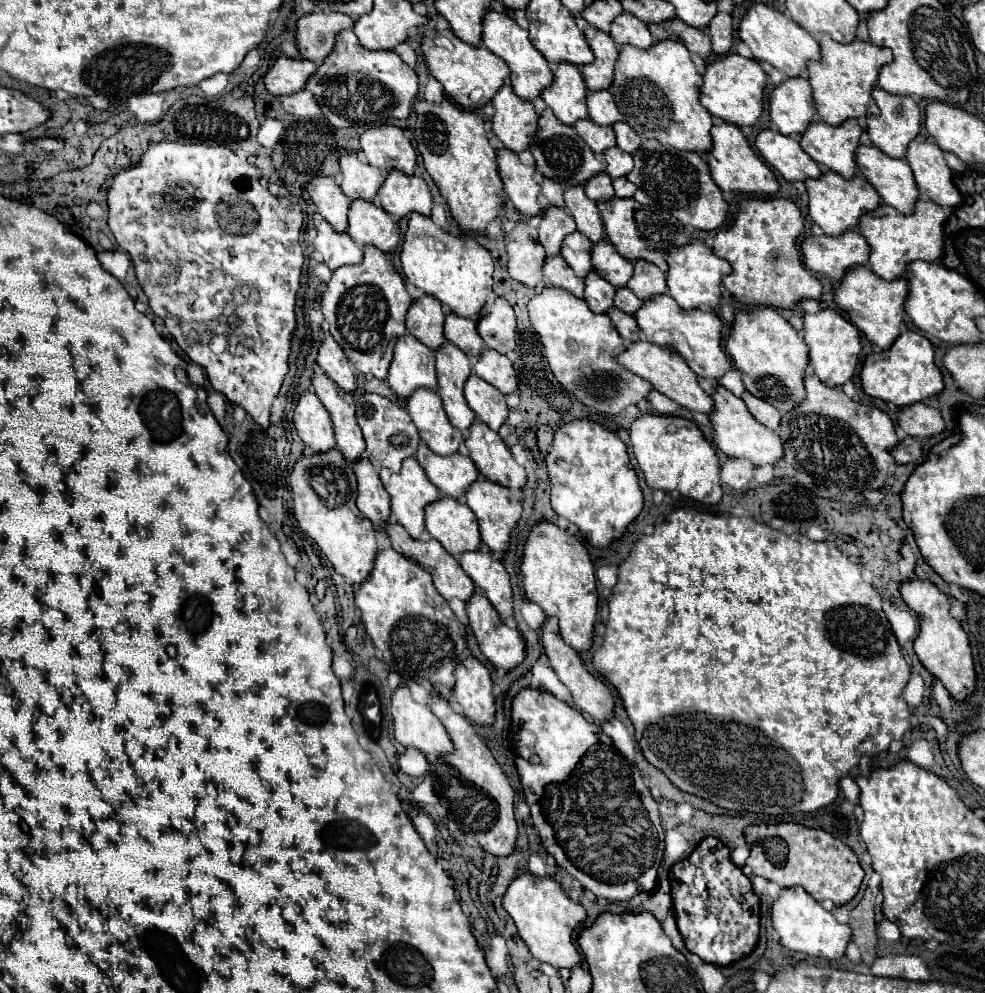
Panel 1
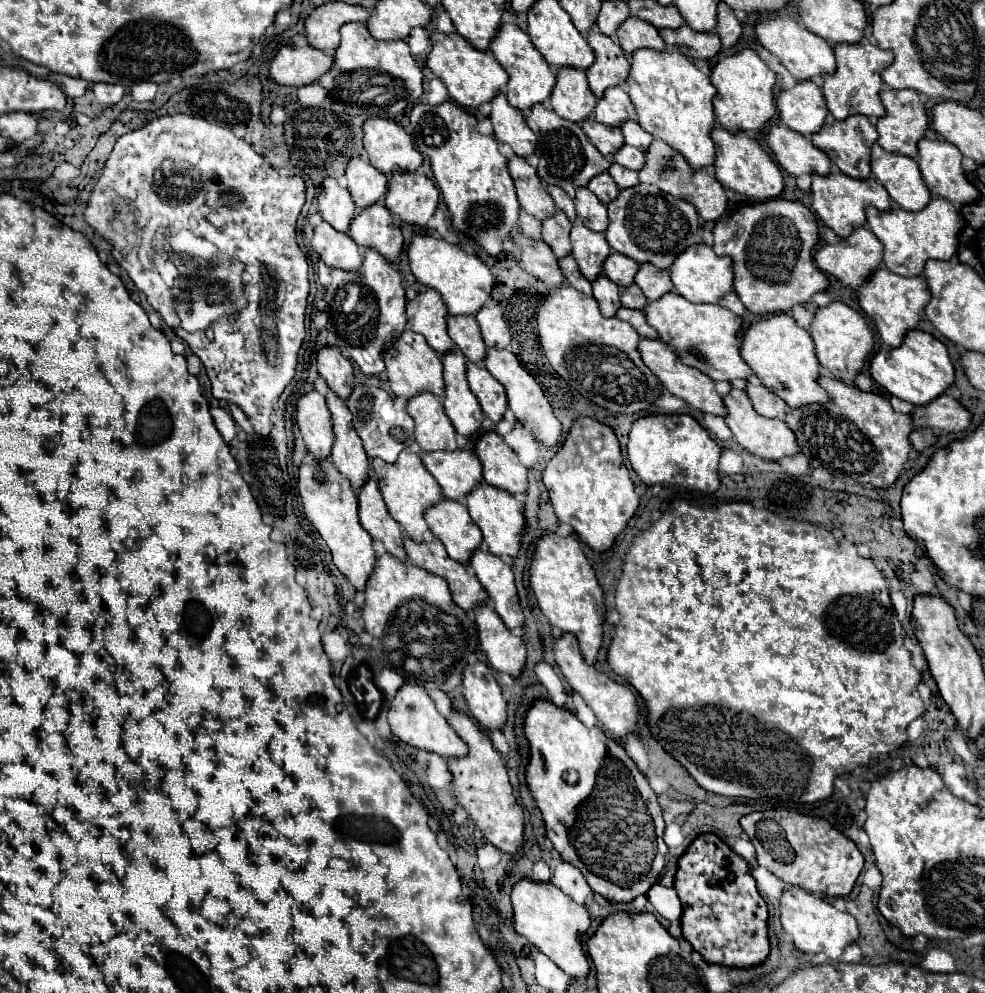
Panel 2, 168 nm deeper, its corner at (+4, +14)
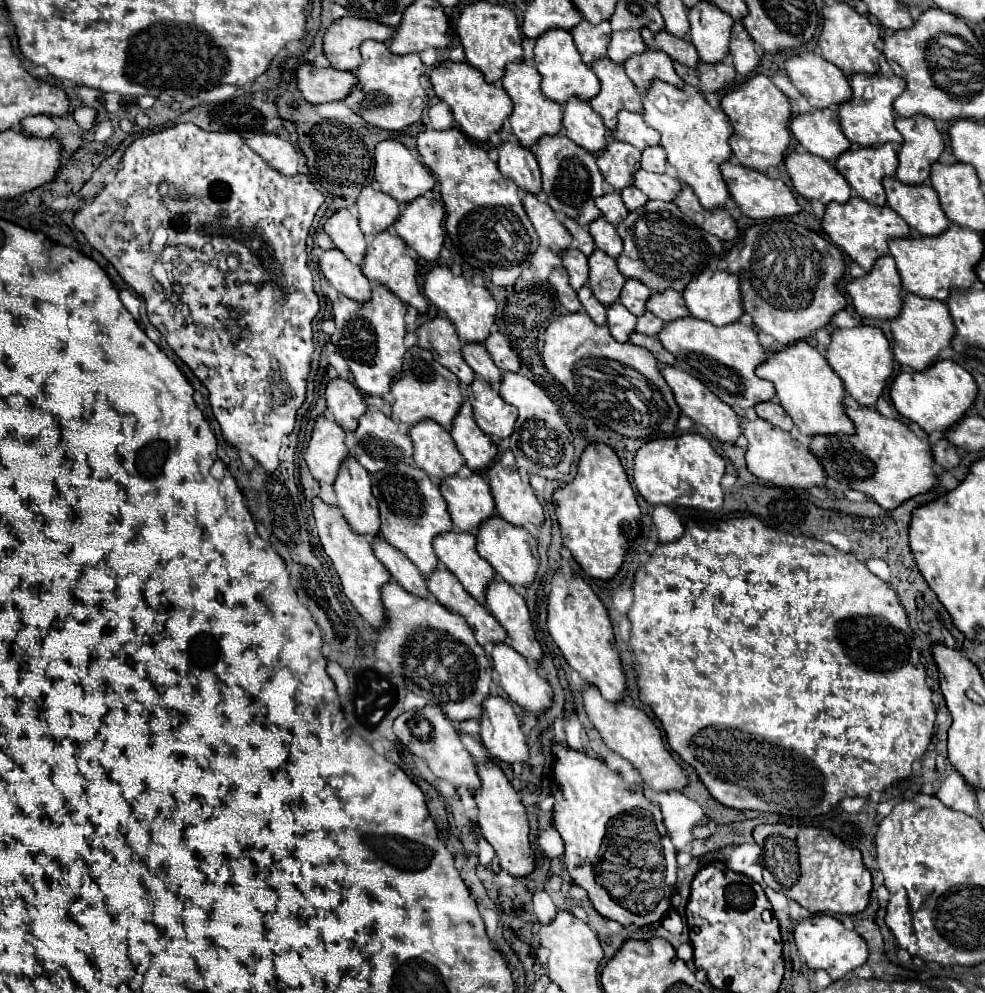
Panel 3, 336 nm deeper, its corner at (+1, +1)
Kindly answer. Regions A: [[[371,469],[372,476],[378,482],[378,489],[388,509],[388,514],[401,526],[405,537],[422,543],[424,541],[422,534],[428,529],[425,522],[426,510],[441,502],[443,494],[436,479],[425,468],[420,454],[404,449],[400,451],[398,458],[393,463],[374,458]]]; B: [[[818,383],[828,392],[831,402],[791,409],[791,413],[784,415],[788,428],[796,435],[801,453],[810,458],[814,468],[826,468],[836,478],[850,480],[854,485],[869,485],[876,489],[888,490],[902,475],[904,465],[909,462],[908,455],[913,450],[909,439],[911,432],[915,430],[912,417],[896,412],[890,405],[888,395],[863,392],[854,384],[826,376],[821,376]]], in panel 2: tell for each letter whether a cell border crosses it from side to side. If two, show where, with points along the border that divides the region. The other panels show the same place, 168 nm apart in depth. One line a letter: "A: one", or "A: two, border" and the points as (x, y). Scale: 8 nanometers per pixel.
A: one
B: one

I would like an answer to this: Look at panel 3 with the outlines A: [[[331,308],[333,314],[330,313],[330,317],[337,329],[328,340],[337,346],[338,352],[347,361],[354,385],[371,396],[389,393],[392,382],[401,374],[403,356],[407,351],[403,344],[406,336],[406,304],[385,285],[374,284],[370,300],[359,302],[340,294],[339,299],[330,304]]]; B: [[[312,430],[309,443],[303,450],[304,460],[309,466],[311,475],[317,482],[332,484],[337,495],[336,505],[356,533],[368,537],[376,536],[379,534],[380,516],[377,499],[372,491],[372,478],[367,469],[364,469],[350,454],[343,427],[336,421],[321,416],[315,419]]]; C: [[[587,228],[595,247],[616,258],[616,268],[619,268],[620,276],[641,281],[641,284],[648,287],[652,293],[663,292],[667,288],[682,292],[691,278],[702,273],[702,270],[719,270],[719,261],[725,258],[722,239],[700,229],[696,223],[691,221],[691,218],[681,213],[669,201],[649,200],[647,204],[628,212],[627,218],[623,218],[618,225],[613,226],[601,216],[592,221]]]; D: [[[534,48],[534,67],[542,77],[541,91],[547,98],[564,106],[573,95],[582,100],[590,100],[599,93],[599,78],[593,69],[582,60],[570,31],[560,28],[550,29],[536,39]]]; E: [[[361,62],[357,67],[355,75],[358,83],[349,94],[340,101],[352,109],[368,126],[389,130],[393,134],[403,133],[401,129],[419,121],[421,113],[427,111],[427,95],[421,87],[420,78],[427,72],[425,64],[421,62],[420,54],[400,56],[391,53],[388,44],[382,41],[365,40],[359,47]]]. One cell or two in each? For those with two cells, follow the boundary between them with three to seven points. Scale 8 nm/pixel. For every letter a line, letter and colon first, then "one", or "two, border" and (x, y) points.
A: one
B: two, border (350, 454), (340, 463), (332, 484)
C: two, border (615, 226), (614, 229), (622, 242), (622, 249), (615, 257)
D: one
E: one

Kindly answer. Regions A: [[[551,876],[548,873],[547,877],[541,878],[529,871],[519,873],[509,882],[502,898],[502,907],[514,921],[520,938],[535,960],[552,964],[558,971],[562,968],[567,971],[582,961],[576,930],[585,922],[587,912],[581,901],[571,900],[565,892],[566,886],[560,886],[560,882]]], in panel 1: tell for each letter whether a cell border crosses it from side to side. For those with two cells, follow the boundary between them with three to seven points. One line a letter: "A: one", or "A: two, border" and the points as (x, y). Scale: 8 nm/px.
A: one

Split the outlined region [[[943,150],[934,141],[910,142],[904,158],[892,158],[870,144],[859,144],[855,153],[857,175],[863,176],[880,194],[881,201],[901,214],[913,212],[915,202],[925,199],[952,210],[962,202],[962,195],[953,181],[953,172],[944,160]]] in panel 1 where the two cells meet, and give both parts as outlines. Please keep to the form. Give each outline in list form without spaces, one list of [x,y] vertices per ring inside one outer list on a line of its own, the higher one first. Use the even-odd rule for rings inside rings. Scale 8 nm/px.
[[[934,141],[910,142],[907,160],[919,191],[919,197],[952,210],[962,202],[962,195],[953,181],[953,172],[944,160],[943,150]]]
[[[859,144],[855,153],[857,175],[863,176],[868,183],[880,194],[881,201],[885,205],[891,206],[901,214],[913,212],[915,202],[920,199],[919,191],[914,181],[914,176],[910,165],[904,158],[892,158],[887,156],[882,150],[870,144]]]

